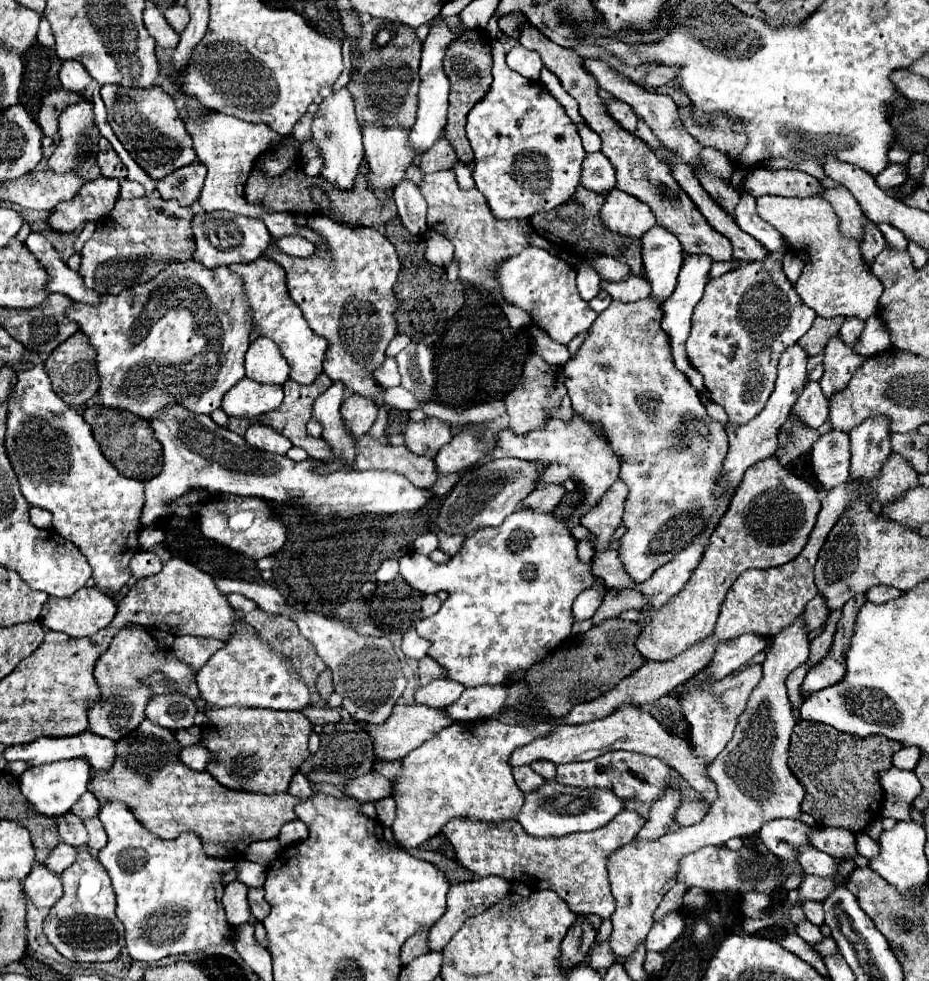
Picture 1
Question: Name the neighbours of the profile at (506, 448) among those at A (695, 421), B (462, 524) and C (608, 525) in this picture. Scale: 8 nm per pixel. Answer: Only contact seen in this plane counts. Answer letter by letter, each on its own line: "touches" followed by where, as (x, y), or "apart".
A: touches (605, 438)
B: touches (521, 460)
C: touches (605, 492)

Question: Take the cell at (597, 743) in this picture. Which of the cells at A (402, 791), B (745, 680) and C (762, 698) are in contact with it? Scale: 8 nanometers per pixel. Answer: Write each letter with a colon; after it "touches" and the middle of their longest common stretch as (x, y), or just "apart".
A: touches (527, 744)
B: touches (697, 755)
C: touches (714, 783)

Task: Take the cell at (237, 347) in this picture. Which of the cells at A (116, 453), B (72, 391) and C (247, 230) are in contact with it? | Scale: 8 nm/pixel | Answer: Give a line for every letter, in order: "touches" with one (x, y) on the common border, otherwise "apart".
A: touches (124, 411)
B: touches (95, 358)
C: touches (207, 265)

